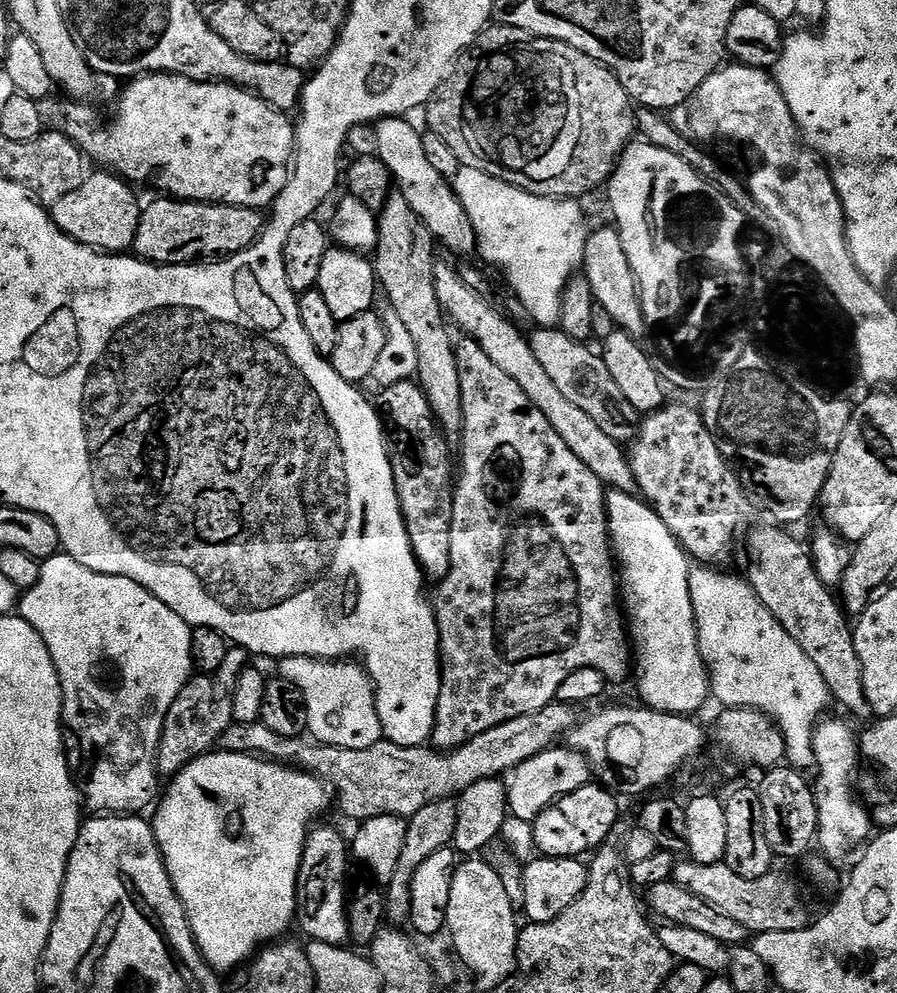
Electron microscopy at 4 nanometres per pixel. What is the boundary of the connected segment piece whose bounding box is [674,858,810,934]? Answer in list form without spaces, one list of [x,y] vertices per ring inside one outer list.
[[[691,858],[677,863],[675,879],[678,886],[686,886],[690,894],[698,894],[714,910],[722,910],[722,914],[734,918],[738,926],[742,926],[750,934],[761,932],[797,932],[809,927],[808,904],[800,893],[800,888],[788,876],[779,876],[776,870],[762,878],[742,878],[742,874],[734,874],[726,863],[700,864]]]

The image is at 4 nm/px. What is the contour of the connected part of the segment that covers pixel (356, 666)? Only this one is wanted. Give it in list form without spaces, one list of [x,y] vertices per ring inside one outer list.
[[[285,656],[279,661],[279,679],[294,682],[306,698],[308,732],[313,741],[346,750],[366,750],[383,737],[376,709],[376,689],[359,663]]]

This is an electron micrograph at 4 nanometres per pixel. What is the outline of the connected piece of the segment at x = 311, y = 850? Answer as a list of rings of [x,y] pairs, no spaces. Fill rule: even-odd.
[[[313,827],[308,833],[304,858],[300,863],[300,886],[298,889],[298,928],[308,935],[309,941],[327,944],[349,943],[351,932],[348,925],[348,860],[350,844],[336,828]]]

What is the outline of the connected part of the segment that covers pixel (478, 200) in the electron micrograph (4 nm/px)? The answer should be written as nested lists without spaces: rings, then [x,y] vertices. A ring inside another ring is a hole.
[[[461,167],[460,173],[455,178],[454,187],[476,235],[478,256],[488,264],[497,264],[504,271],[509,286],[516,291],[517,298],[510,299],[506,306],[504,305],[507,315],[514,320],[519,320],[518,318],[524,320],[530,314],[536,319],[537,325],[559,325],[564,291],[568,289],[572,277],[581,271],[590,231],[583,210],[576,205],[579,203],[572,198],[530,194],[482,170],[466,167]]]

